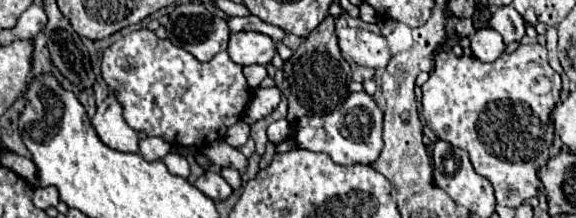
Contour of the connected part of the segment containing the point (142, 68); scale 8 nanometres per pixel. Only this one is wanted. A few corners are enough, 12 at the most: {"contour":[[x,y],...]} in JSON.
{"contour":[[148,28],[100,72],[128,126],[202,148],[250,88],[226,52],[200,62]]}

